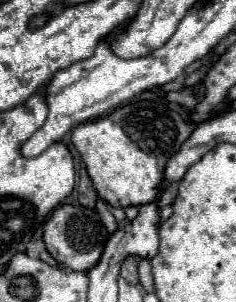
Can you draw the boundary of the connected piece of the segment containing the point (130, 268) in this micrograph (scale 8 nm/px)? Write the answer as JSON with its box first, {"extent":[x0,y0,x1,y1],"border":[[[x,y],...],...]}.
{"extent":[121,257,139,283],"border":[[[127,257],[123,263],[121,263],[121,277],[123,279],[127,279],[129,283],[139,283],[139,277],[137,277],[137,261],[135,261],[135,257]]]}

